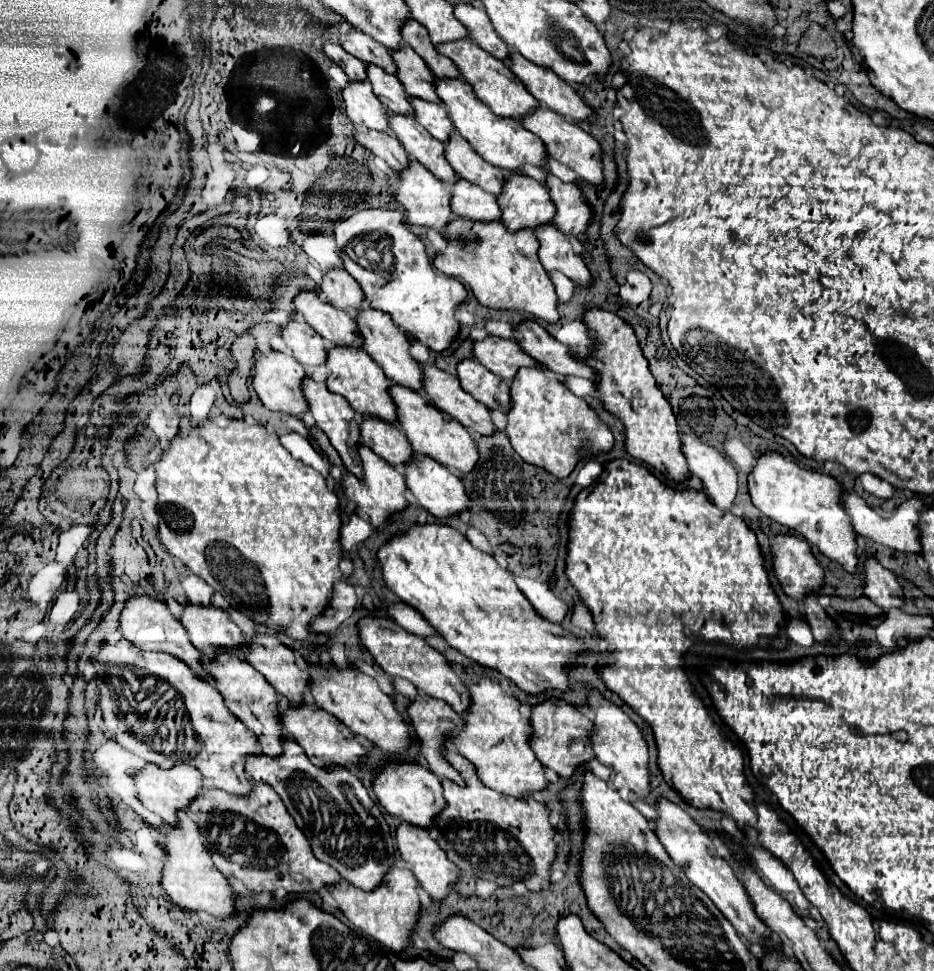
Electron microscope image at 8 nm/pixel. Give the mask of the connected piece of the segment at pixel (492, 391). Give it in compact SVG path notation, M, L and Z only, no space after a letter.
M465 358L457 364L457 378L475 400L489 408L497 408L507 412L511 408L509 398L509 384L507 380L499 380L491 370L481 366L479 362Z

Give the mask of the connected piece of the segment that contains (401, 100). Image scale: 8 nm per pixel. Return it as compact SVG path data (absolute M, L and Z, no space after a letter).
M367 64L367 80L371 82L375 96L391 112L407 114L407 116L413 114L413 110L411 110L411 106L407 102L407 92L403 90L401 82L395 76L383 72L383 68L379 68L375 64Z

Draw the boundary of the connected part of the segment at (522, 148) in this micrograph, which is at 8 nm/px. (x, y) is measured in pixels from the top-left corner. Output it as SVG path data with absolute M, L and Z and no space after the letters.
M435 78L435 92L441 98L441 102L449 110L449 118L455 126L455 130L475 148L475 152L485 158L489 164L499 166L507 172L523 172L523 164L535 164L545 166L545 146L543 142L529 130L525 130L519 120L515 118L503 118L491 112L483 102L475 100L471 84L467 84L463 78Z

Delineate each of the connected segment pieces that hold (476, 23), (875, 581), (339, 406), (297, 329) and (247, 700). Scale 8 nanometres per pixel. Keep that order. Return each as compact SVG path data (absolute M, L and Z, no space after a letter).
M455 4L455 18L469 30L469 38L481 46L483 50L487 50L491 56L499 58L499 60L507 60L509 58L509 48L507 44L499 38L499 34L491 28L491 22L487 20L485 10L475 8L473 4Z
M873 556L863 562L863 594L869 596L885 612L895 610L903 604L901 586L891 570L885 570Z
M305 376L301 380L301 390L303 396L309 404L309 410L317 422L317 426L327 434L327 438L331 440L331 446L339 452L343 464L347 466L347 470L351 470L351 474L361 476L363 468L361 468L361 460L357 454L357 444L359 444L359 422L357 422L357 414L351 410L351 406L347 404L347 400L343 400L343 396L333 394L327 390L325 382L315 382L311 376Z
M295 314L291 320L287 320L287 324L281 326L279 336L285 340L293 358L301 366L309 368L325 362L327 346L323 338L299 314Z
M219 650L215 660L207 660L203 664L203 668L215 678L215 682L219 684L219 692L223 694L223 700L227 704L227 708L249 728L255 732L257 742L261 746L261 750L269 756L279 754L281 748L281 738L287 736L287 732L283 732L283 728L279 728L279 720L275 720L275 708L277 708L277 692L271 688L271 684L267 684L267 680L263 678L263 674L259 674L253 666L249 666L245 660L237 658L231 652Z

